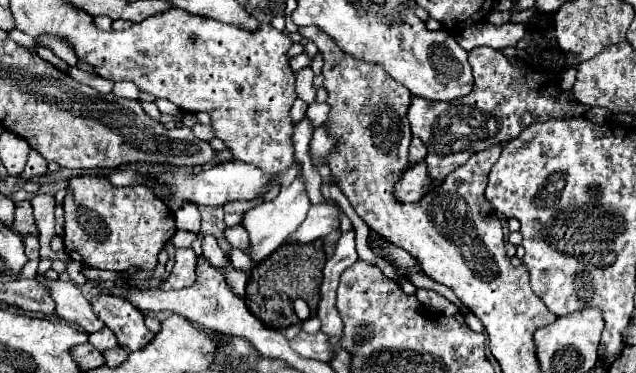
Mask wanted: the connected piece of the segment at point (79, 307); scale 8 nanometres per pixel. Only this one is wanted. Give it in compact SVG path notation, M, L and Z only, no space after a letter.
M36 276L42 284L50 288L50 294L56 302L56 314L72 324L80 324L88 334L98 332L104 328L104 322L98 320L98 316L92 312L90 302L80 294L80 290L70 282L46 282L44 276Z

